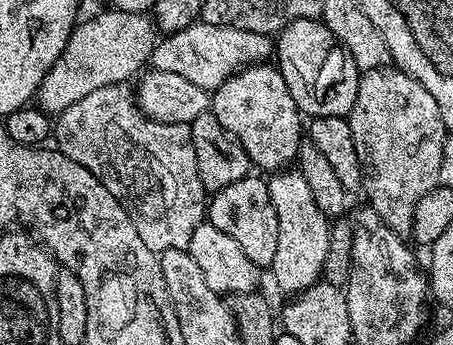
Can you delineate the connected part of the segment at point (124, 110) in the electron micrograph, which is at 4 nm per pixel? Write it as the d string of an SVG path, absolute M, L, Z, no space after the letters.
M126 82L113 86L101 86L101 90L93 90L93 94L85 94L85 98L81 98L81 102L73 102L73 106L69 106L65 111L58 113L53 124L53 140L59 143L56 144L58 151L65 153L69 158L73 158L73 162L77 162L77 166L85 166L85 170L89 170L89 174L96 176L105 186L105 190L109 190L109 194L113 194L113 198L117 198L117 202L121 202L121 206L137 226L137 234L141 234L141 242L145 242L145 246L149 246L149 250L158 254L165 250L186 249L189 246L189 238L193 238L193 230L197 230L197 226L204 223L209 203L209 193L201 186L201 178L197 174L197 154L193 150L193 138L188 125L166 124L149 118L139 108L132 85Z

